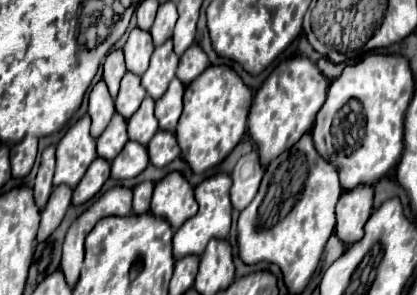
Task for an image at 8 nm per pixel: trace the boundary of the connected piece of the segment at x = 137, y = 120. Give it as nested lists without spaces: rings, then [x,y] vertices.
[[[146,96],[138,112],[128,120],[128,136],[130,140],[136,140],[142,146],[146,146],[156,132],[158,132],[158,120],[154,116],[154,100]]]

